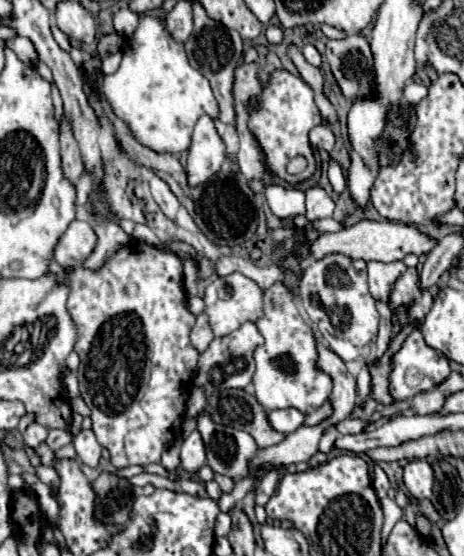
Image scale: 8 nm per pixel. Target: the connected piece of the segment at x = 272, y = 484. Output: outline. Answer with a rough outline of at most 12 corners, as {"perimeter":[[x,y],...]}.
{"perimeter":[[270,468],[256,490],[256,504],[266,506],[278,488],[282,468]]}

